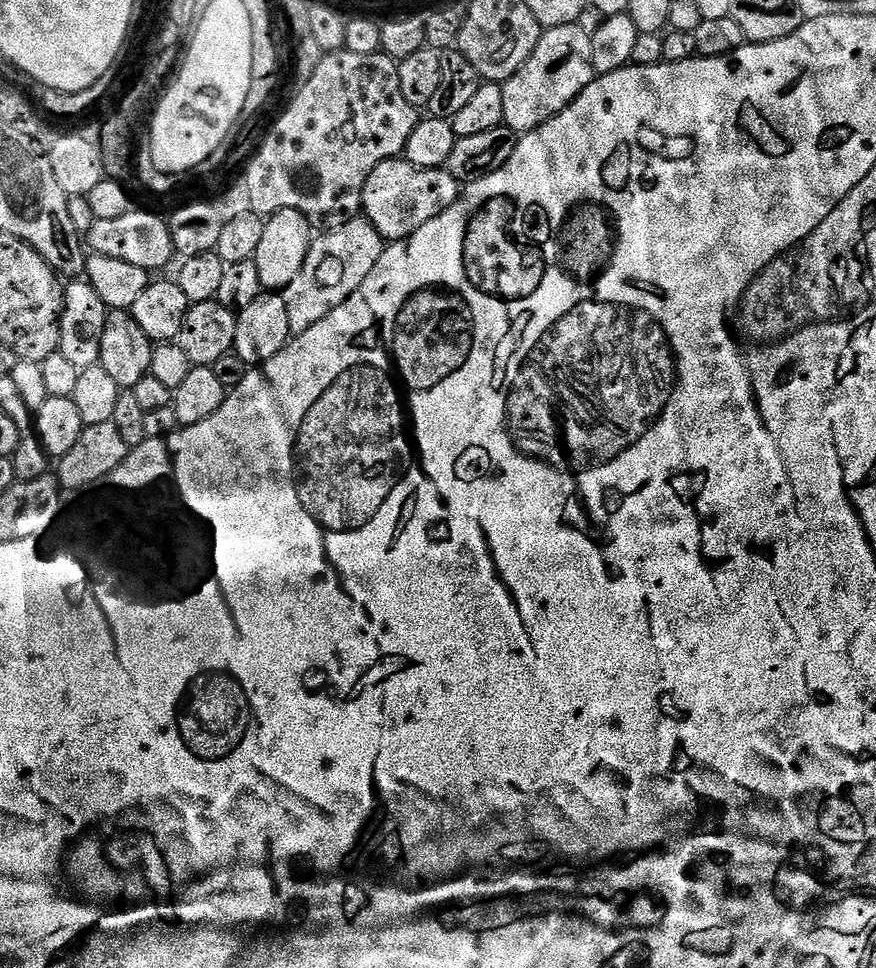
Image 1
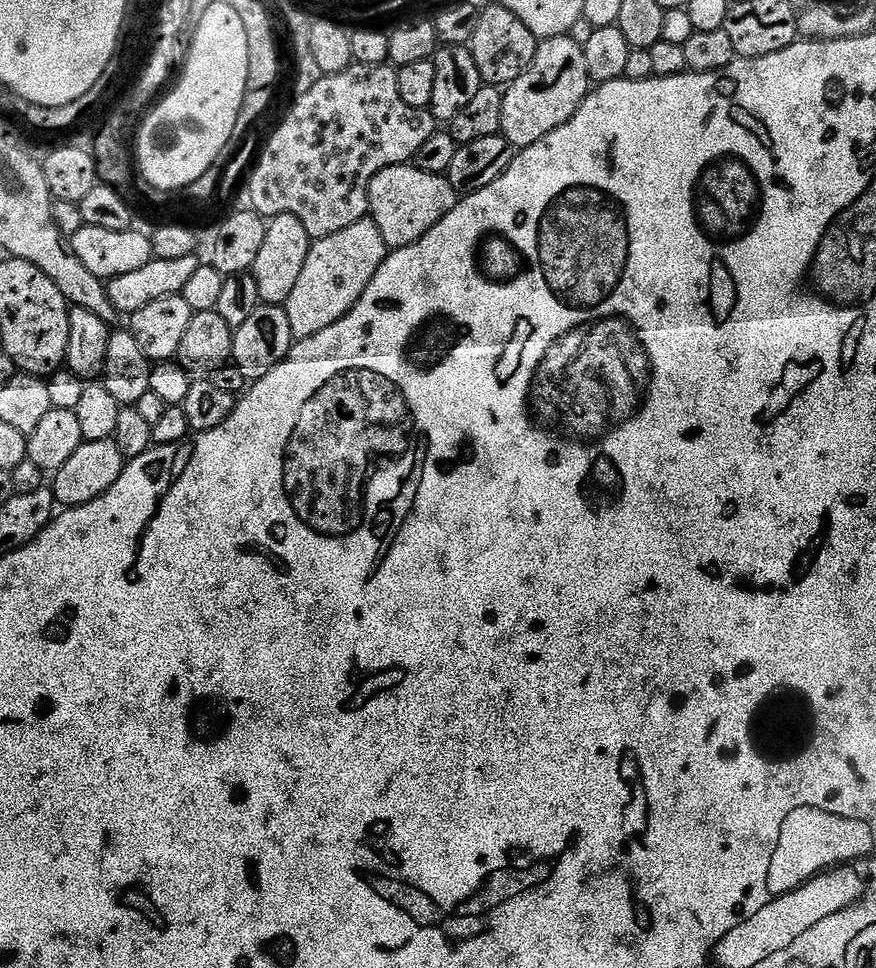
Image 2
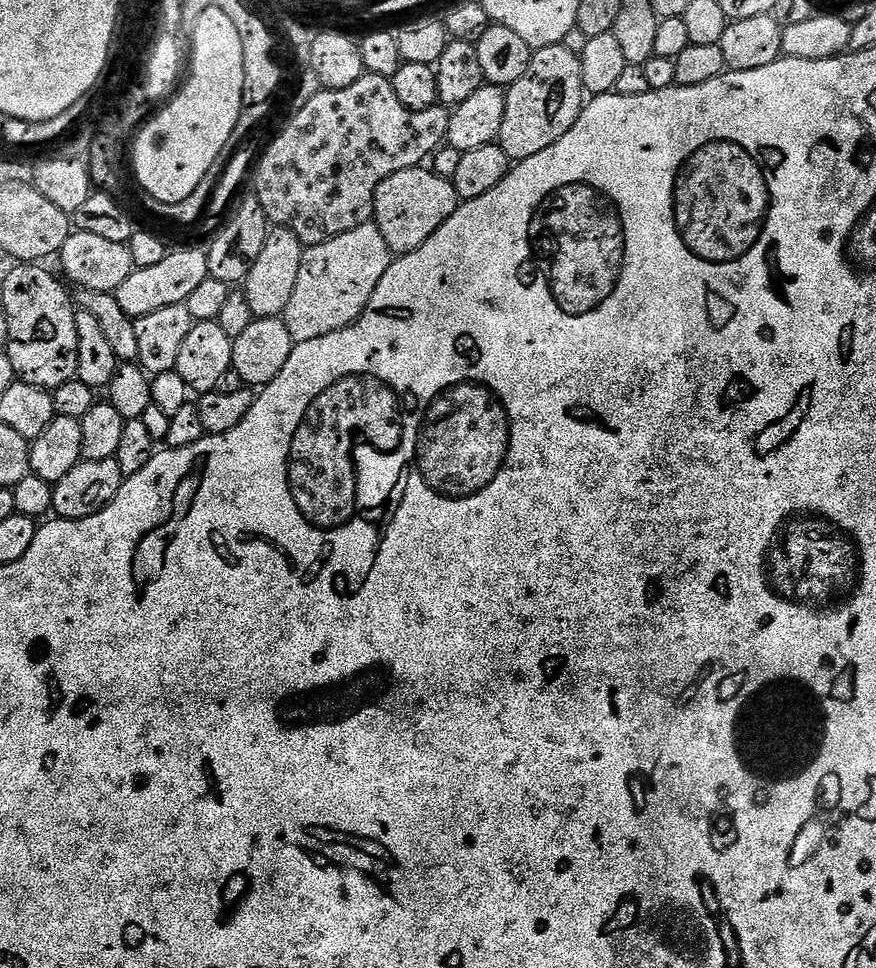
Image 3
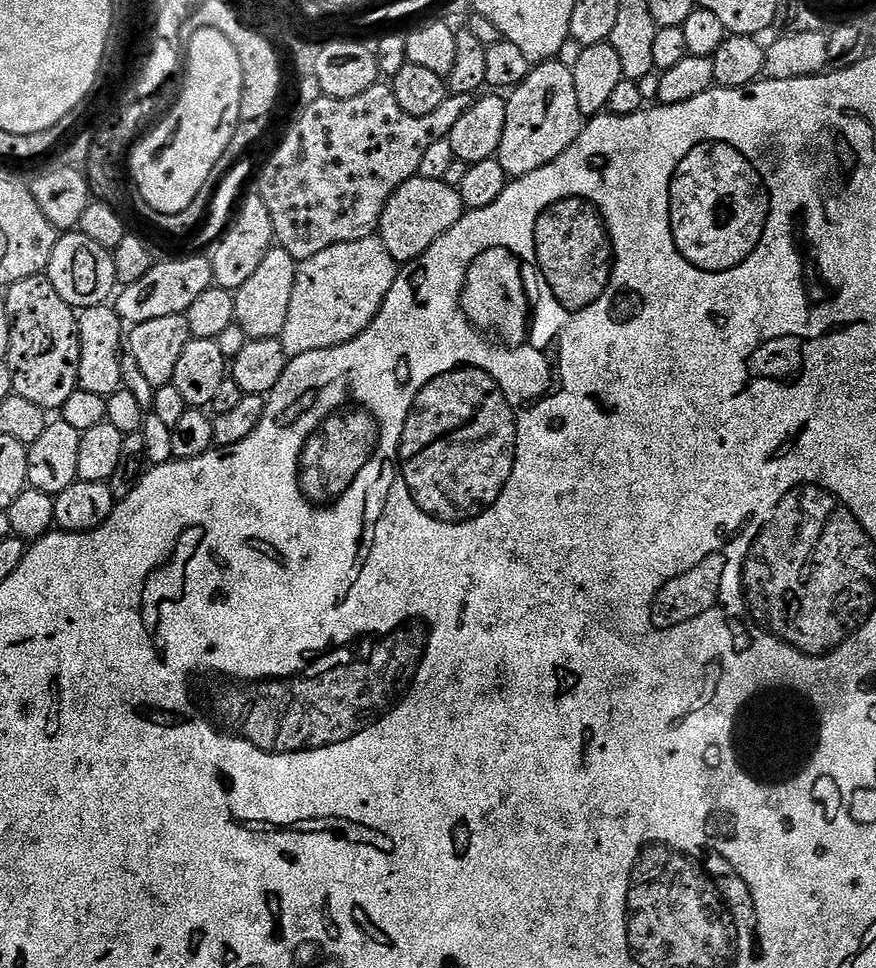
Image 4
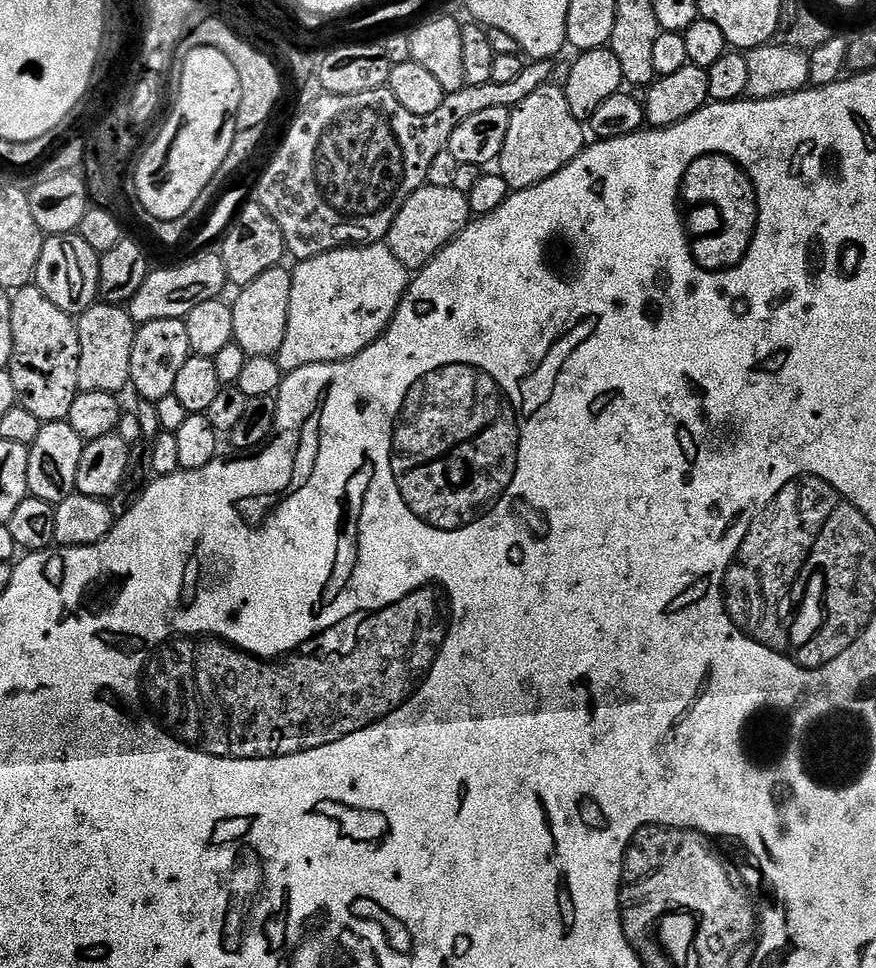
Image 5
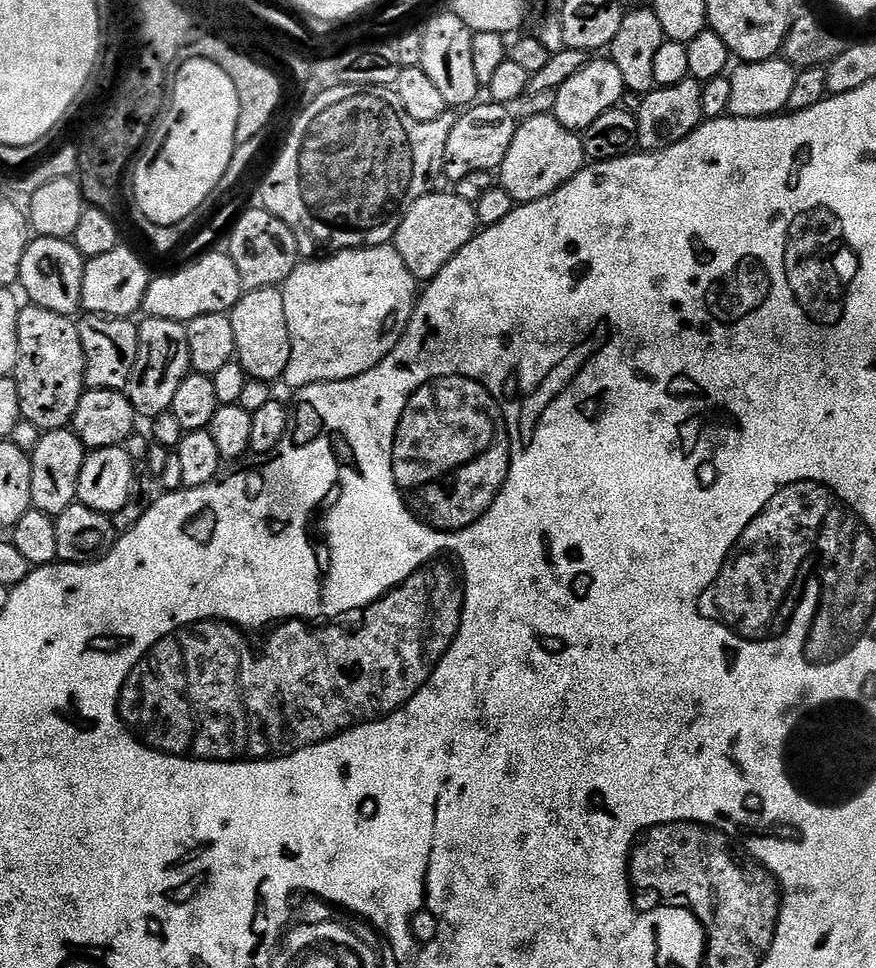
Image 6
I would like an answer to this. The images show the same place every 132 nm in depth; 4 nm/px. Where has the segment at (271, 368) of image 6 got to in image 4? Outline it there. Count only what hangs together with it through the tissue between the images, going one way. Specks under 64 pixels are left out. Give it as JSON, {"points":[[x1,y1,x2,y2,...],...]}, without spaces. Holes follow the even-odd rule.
{"points":[[273,246,270,254,266,254,266,258,262,258,262,263,259,264,258,271,235,292,236,323,242,326,242,330,248,335,249,341,275,340,284,333,286,314,290,314,290,297,294,294,294,278,296,277,297,263,298,261,285,248]]}

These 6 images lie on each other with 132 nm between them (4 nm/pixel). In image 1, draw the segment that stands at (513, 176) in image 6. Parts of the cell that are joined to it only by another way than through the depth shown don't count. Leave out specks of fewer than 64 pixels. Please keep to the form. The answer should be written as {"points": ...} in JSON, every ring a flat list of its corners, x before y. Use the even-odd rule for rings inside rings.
{"points":[[577,23,543,29,538,46,534,46,534,54,530,54,528,61,510,79,503,81,503,127,517,134,533,132,535,128,550,122,550,118,562,114,562,110,569,108,580,97,582,90,586,90,586,86,592,84,596,76,596,71,590,58,591,49,592,36,586,34]]}

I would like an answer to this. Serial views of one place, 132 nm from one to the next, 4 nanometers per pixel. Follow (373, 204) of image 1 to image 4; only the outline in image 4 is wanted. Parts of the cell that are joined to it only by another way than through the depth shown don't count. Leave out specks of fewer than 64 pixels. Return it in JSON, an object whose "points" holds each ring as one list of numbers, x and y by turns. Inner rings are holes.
{"points":[[425,174,411,176,386,202,382,210,382,218,378,229,378,239,390,250,390,254,396,259,397,265,409,264,412,260,419,260,450,226,464,217,465,207,460,197,459,187,448,184,442,178,431,180]]}

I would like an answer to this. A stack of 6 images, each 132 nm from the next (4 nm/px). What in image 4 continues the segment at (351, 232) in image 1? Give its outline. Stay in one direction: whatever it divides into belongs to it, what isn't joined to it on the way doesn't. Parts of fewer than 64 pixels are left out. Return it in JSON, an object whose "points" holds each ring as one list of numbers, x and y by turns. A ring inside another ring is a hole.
{"points":[[376,236,335,244,330,246,330,250,322,250,322,254,314,254,314,258,299,261,294,278,294,294,290,297,290,314,286,314,284,333,278,337,286,356,291,358,310,354,310,350,342,346,366,331,370,322,374,322,386,294,390,294,397,271,396,259]]}

